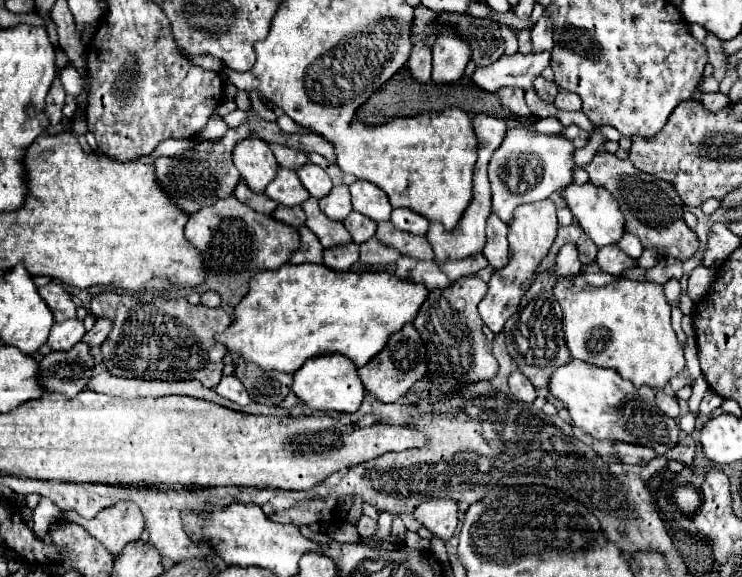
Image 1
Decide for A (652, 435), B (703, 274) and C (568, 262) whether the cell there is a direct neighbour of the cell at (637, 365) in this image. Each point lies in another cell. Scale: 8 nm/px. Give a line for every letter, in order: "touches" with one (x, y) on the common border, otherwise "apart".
A: touches (617, 372)
B: apart
C: touches (568, 275)

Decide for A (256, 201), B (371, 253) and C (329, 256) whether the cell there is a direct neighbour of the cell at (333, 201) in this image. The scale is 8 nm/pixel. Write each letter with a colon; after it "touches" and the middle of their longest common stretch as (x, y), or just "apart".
A: apart
B: apart
C: apart

